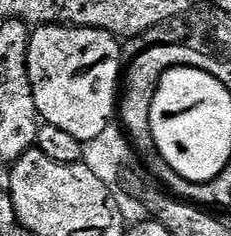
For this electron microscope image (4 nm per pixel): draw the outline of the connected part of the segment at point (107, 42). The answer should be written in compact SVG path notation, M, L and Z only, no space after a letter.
M41 25L31 33L31 43L27 46L27 70L31 80L31 90L35 96L35 106L40 118L46 124L53 127L61 127L61 131L69 131L69 135L73 135L73 139L84 143L97 139L107 127L113 124L113 118L117 113L117 94L121 89L121 74L125 69L125 57L123 61L123 49L119 44L121 44L121 41L116 34L107 33L103 29L84 29L70 25Z

